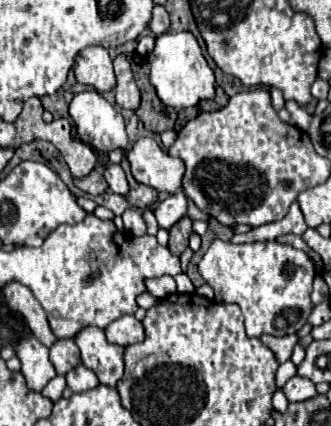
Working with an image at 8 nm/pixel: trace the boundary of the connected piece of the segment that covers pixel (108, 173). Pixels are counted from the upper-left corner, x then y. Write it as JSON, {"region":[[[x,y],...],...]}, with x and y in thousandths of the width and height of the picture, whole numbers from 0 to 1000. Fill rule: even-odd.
{"region":[[[363,385],[326,390],[314,399],[314,418],[320,418],[320,427],[344,455],[363,455],[363,460],[387,455],[387,427],[381,427],[381,413],[375,413],[375,399]]]}

